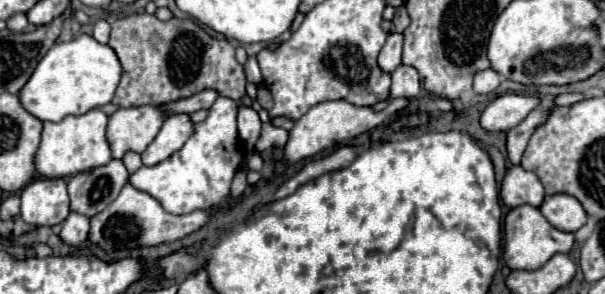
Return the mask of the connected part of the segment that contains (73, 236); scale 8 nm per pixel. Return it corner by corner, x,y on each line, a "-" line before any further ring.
70,211
70,215
66,217
66,221
62,223
62,231
60,237
66,245
78,247
80,243
86,241
88,237
88,227
90,227
90,219
86,215
80,215
76,211

